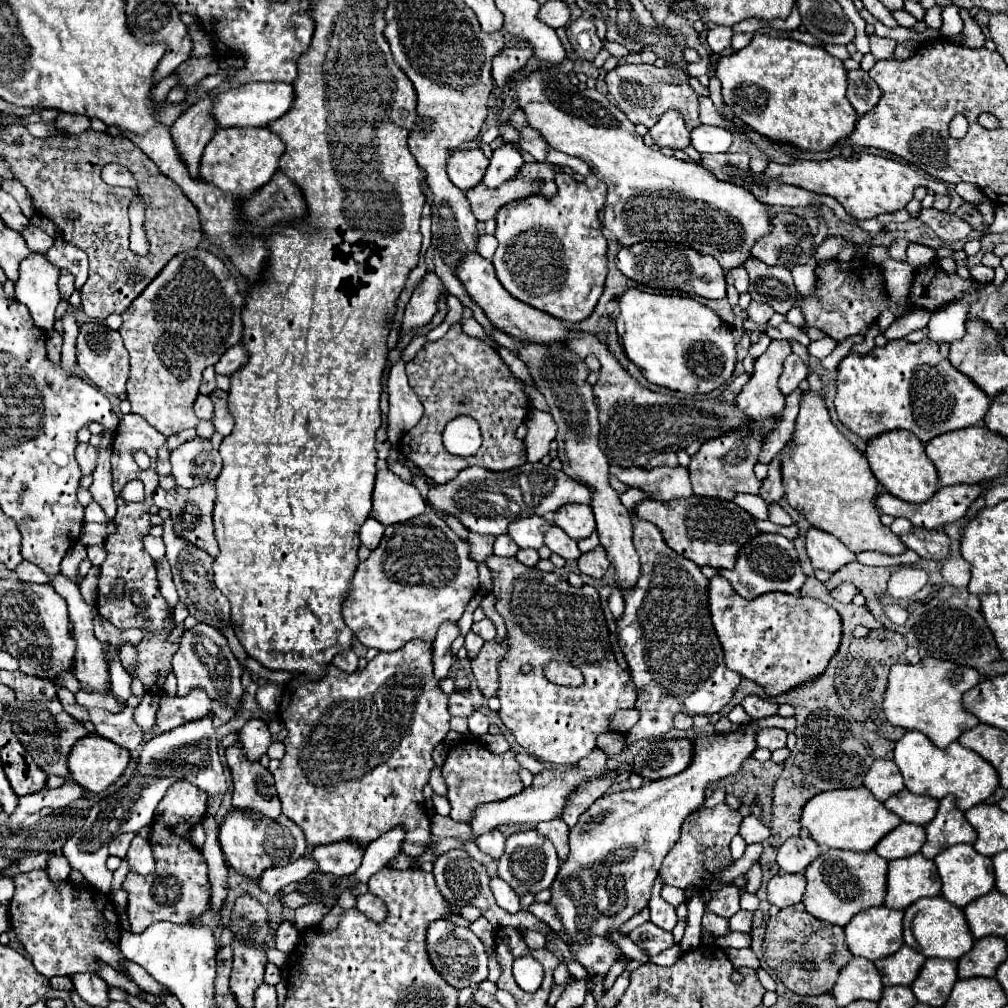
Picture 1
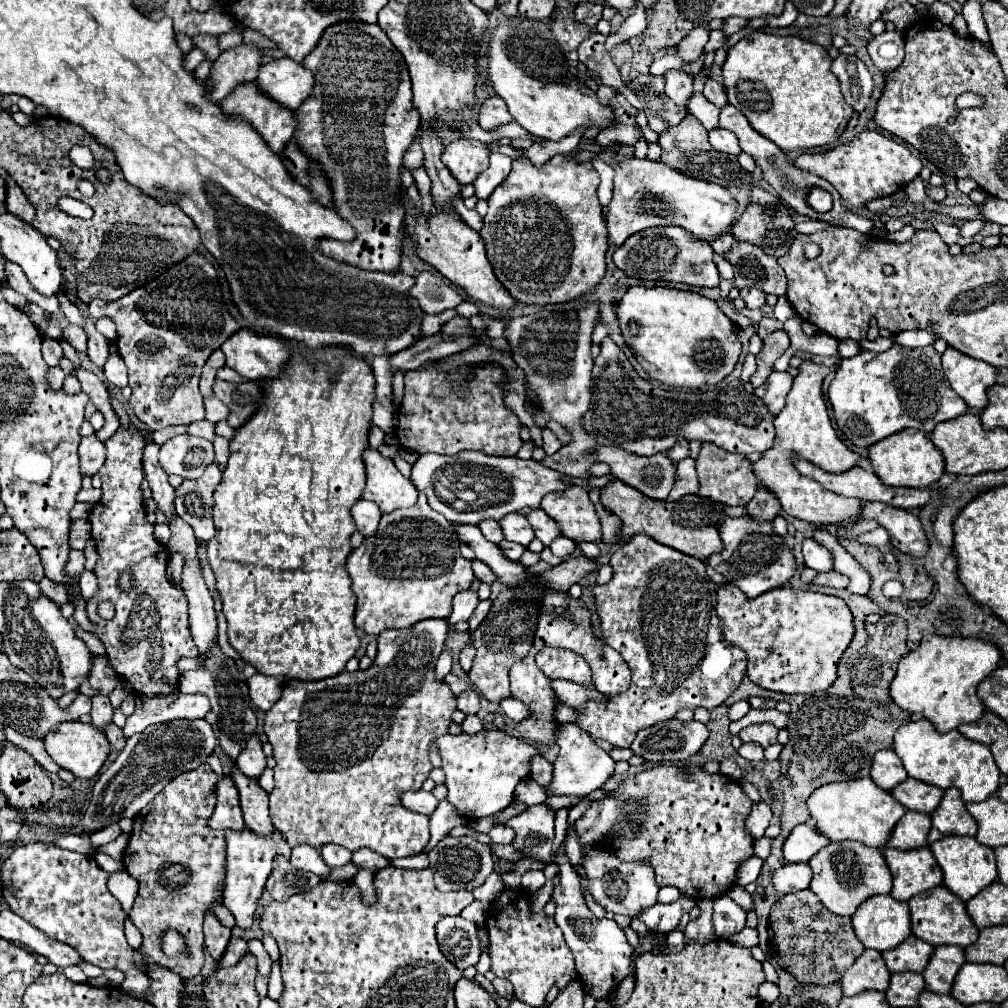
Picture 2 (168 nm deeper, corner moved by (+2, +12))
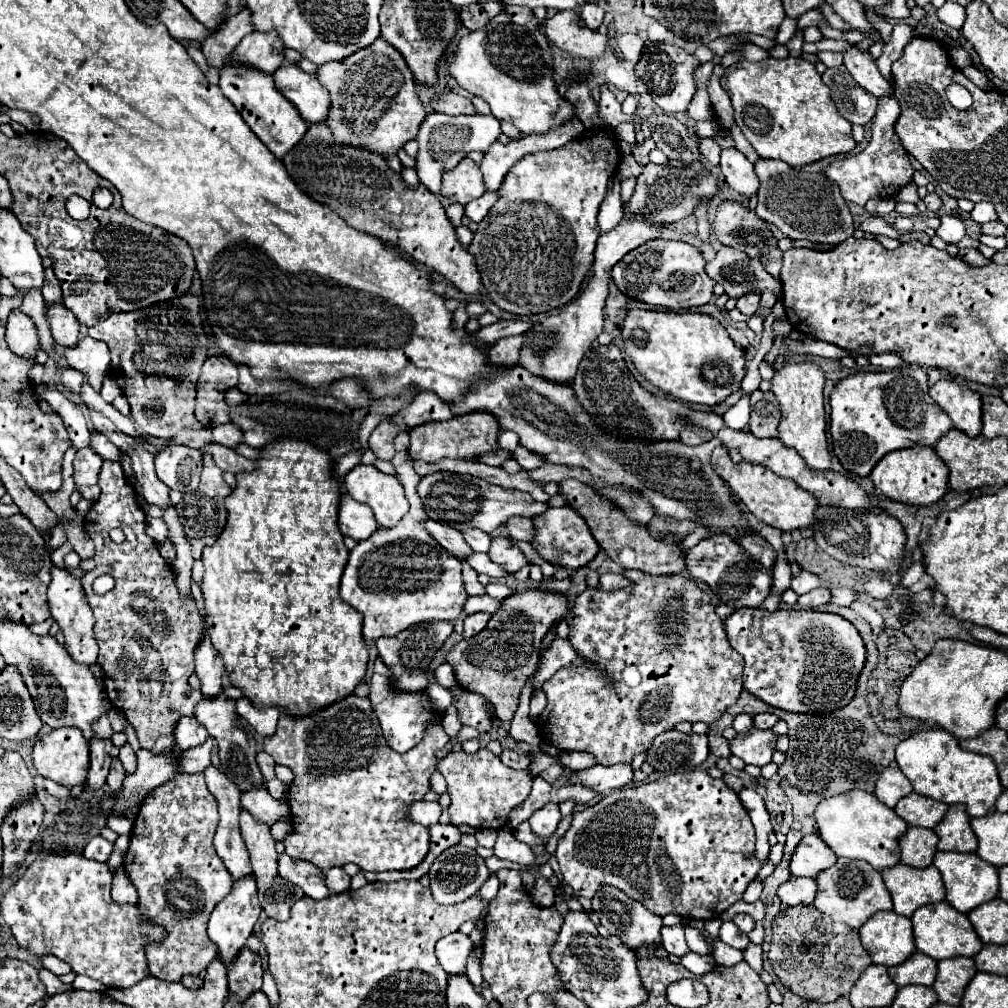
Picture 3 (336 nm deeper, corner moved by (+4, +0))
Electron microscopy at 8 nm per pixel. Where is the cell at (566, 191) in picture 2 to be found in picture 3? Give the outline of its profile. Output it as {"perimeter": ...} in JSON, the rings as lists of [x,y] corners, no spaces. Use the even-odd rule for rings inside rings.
{"perimeter":[[[601,128],[591,130],[589,136],[571,140],[557,150],[527,154],[509,168],[499,188],[497,204],[479,224],[475,238],[467,248],[475,258],[489,298],[499,308],[517,316],[527,316],[559,308],[575,298],[593,264],[593,250],[599,238],[597,212],[607,194],[607,182],[617,172],[619,158],[617,136],[609,128]],[[511,290],[519,290],[519,294],[513,298]]]}

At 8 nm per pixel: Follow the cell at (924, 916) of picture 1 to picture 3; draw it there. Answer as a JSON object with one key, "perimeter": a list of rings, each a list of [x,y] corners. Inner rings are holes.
{"perimeter":[[[947,902],[925,904],[925,906],[917,908],[911,922],[913,922],[917,950],[935,958],[937,962],[945,960],[945,958],[955,958],[955,956],[975,956],[983,948],[983,942],[979,940],[977,932],[973,930],[973,924],[969,922],[967,914],[957,912]]]}

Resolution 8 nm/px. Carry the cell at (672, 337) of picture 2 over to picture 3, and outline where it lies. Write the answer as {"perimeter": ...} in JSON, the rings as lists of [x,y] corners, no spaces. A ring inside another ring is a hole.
{"perimeter":[[[633,308],[625,316],[621,336],[625,352],[635,368],[653,386],[679,400],[715,406],[741,388],[745,376],[745,350],[735,346],[727,330],[711,316]]]}

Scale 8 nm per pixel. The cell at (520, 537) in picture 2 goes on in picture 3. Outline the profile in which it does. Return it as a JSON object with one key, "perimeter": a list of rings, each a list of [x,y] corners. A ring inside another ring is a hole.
{"perimeter":[[[495,538],[491,542],[491,548],[487,554],[495,564],[503,566],[505,572],[509,572],[509,574],[515,574],[517,570],[521,570],[525,566],[523,552],[517,546],[513,546],[507,538]]]}

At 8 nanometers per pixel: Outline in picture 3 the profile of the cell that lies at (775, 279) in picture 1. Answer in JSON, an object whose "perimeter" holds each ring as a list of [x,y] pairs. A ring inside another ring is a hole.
{"perimeter":[[[721,246],[717,250],[715,260],[707,262],[705,266],[711,280],[725,288],[725,294],[731,298],[741,298],[751,290],[765,290],[769,288],[775,296],[781,294],[781,284],[765,272],[763,264],[755,258],[745,256],[741,250]]]}

